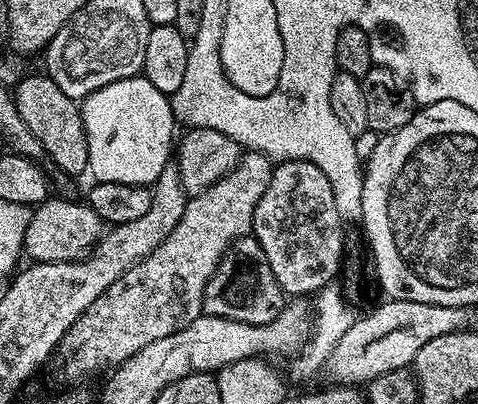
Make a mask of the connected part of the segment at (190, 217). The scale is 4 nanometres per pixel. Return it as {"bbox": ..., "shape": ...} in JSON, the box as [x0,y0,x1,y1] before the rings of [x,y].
{"bbox":[56,151,271,381],"shape":[[[246,151],[238,160],[238,166],[228,175],[224,175],[224,179],[212,183],[212,187],[202,193],[193,194],[186,202],[184,215],[180,215],[180,223],[172,227],[160,247],[153,249],[143,261],[139,261],[123,277],[116,279],[116,283],[112,283],[112,287],[108,287],[104,295],[97,297],[62,336],[56,357],[62,360],[63,375],[70,381],[82,381],[85,377],[96,376],[97,373],[105,374],[148,347],[148,343],[156,343],[156,339],[164,339],[164,335],[172,335],[203,316],[204,287],[216,271],[228,246],[253,230],[256,203],[260,203],[260,195],[268,191],[271,172],[271,158],[264,153]]]}

